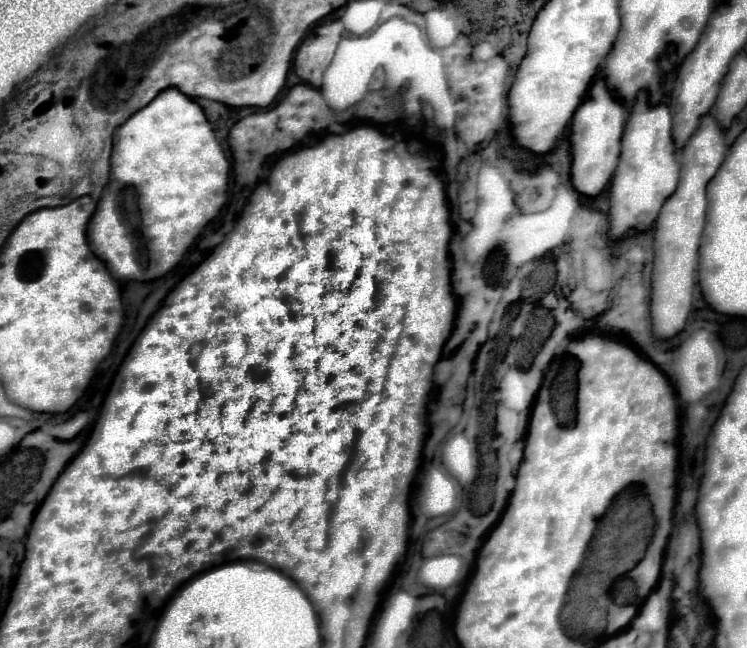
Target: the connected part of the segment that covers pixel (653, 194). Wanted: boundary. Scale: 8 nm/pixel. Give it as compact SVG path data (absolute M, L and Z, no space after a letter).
M640 92L626 122L620 162L610 182L608 238L620 240L628 234L628 230L638 230L638 232L650 230L654 218L662 208L662 202L666 202L666 198L674 194L678 182L678 154L670 138L670 130L672 130L672 116L668 106L660 104L656 108L650 108L648 94Z

